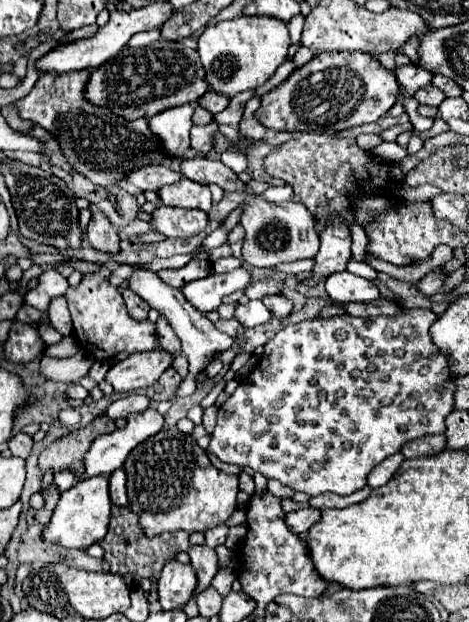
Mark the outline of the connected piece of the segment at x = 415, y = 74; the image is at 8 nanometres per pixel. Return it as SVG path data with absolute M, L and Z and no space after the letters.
M405 65L405 67L395 67L397 81L401 85L401 95L403 97L413 97L419 89L427 87L431 83L431 71L417 67L417 65Z

